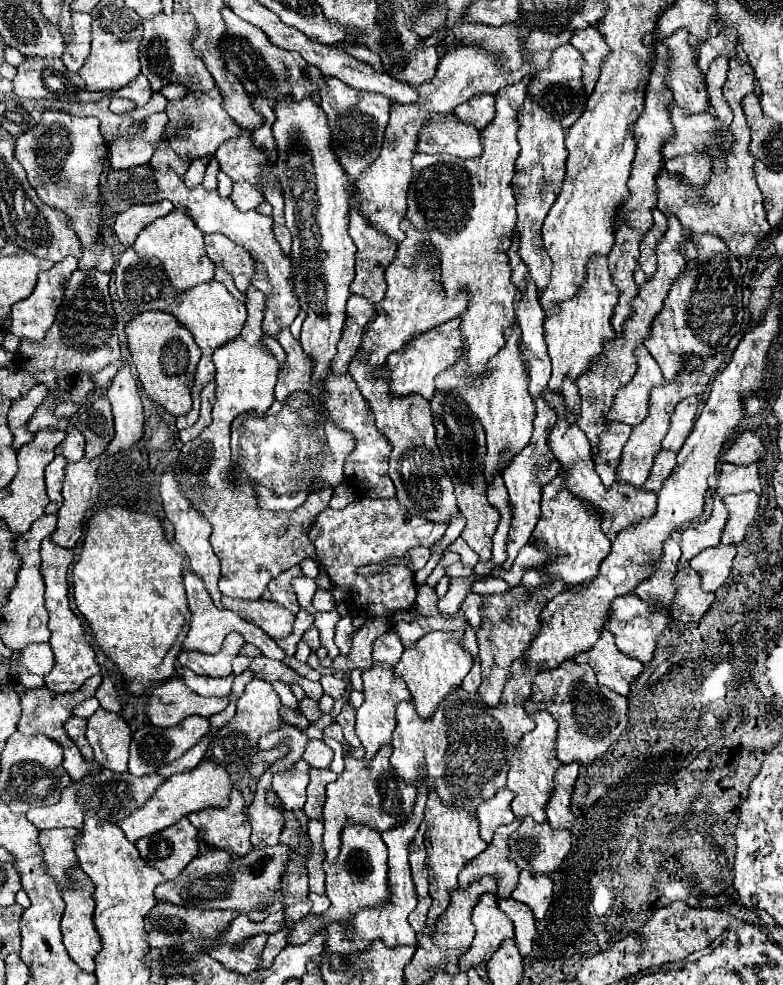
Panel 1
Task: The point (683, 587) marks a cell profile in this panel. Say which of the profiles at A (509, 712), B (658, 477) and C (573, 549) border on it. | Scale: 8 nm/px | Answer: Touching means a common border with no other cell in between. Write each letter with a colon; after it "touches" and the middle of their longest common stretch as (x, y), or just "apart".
A: apart
B: apart
C: apart

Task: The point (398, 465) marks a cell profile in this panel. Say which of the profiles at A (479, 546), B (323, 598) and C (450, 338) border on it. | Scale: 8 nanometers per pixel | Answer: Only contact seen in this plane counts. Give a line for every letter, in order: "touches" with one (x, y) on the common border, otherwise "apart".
A: touches (441, 456)
B: apart
C: touches (398, 394)

